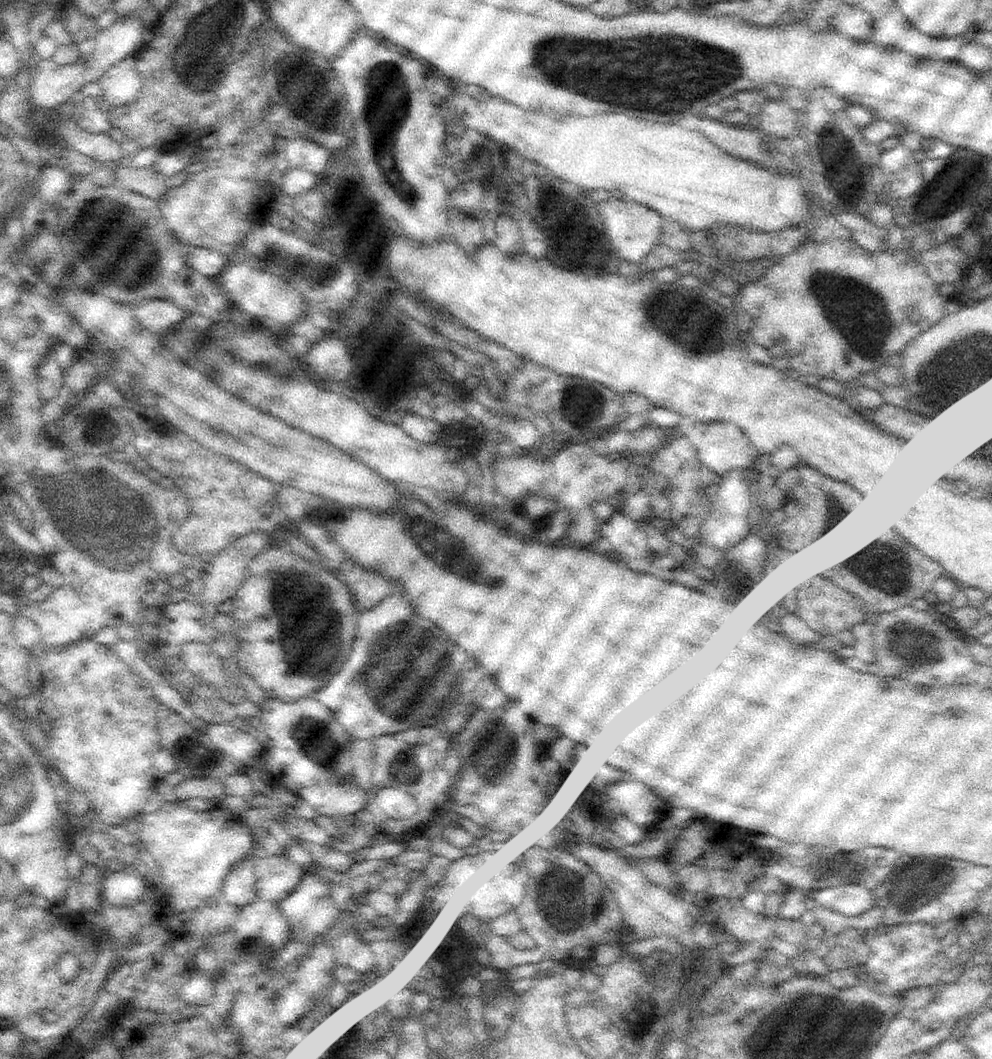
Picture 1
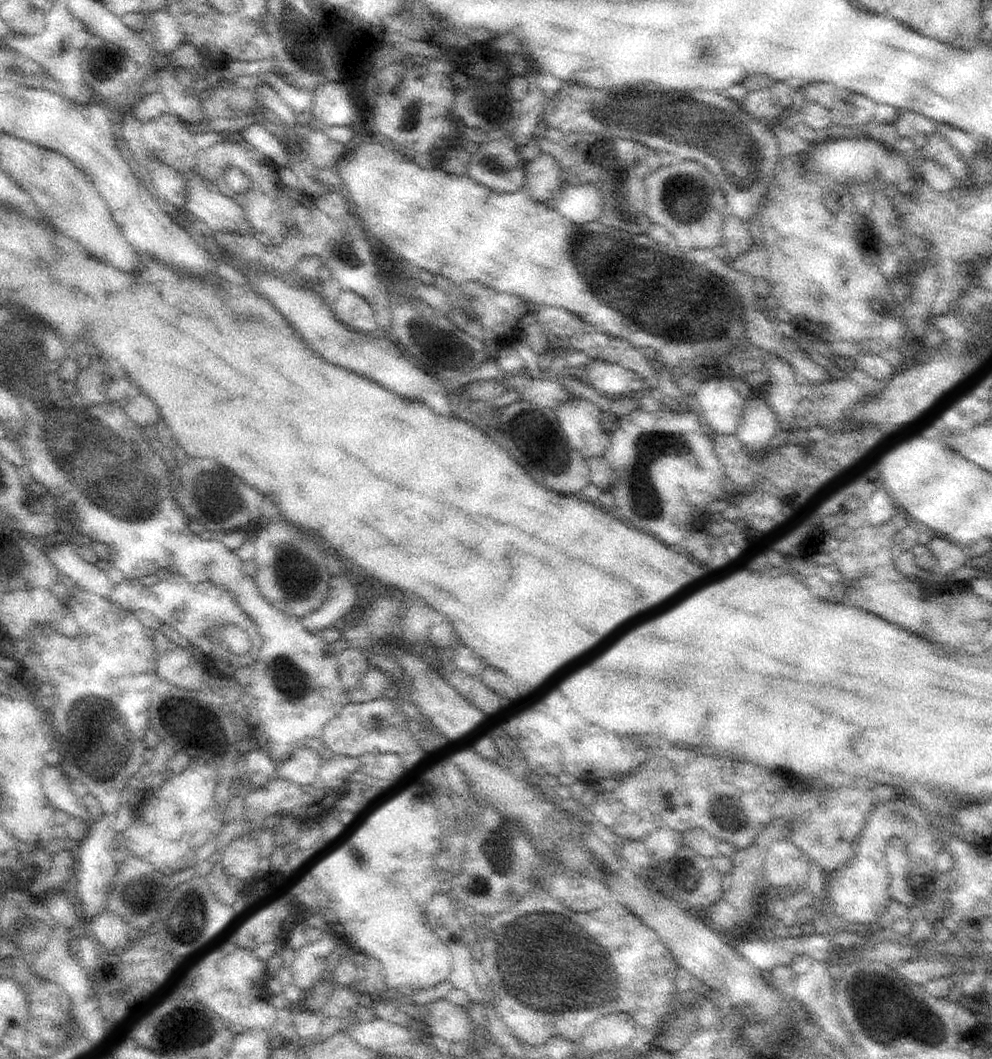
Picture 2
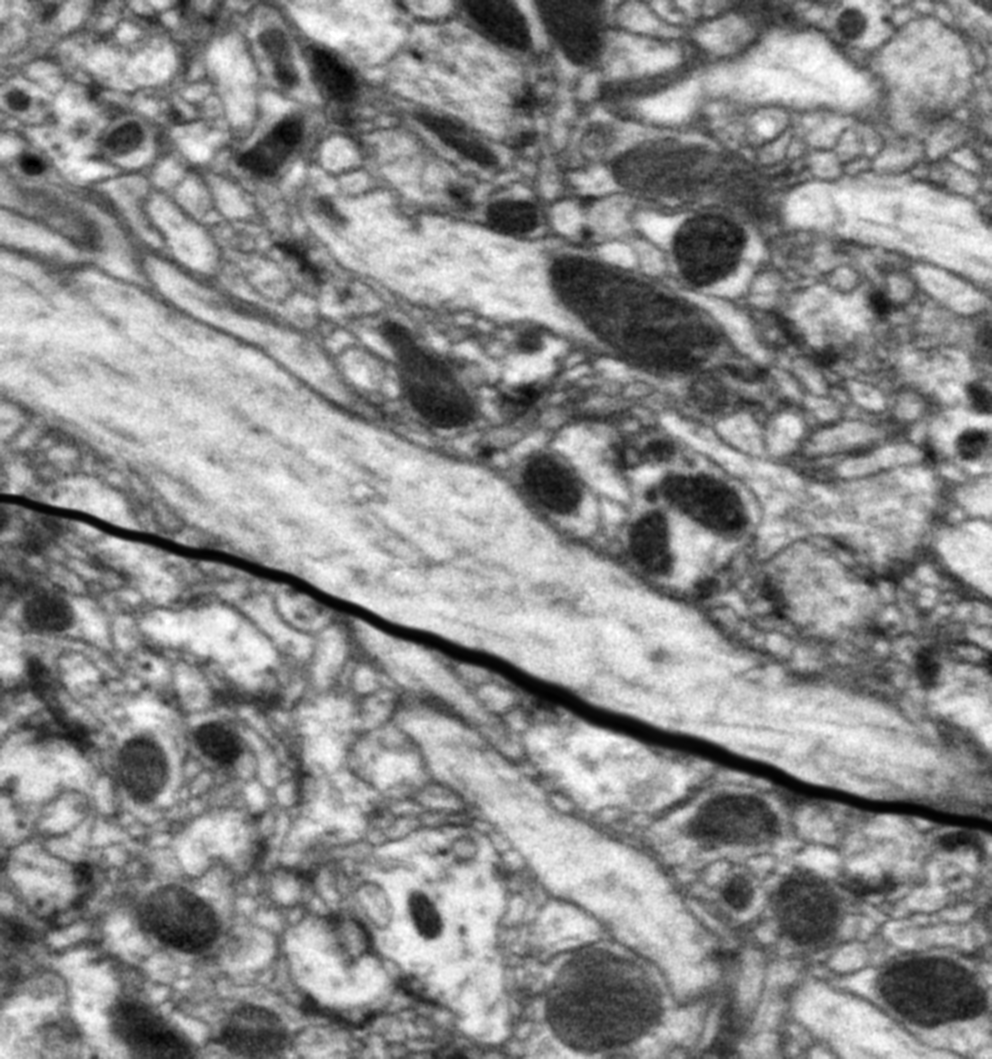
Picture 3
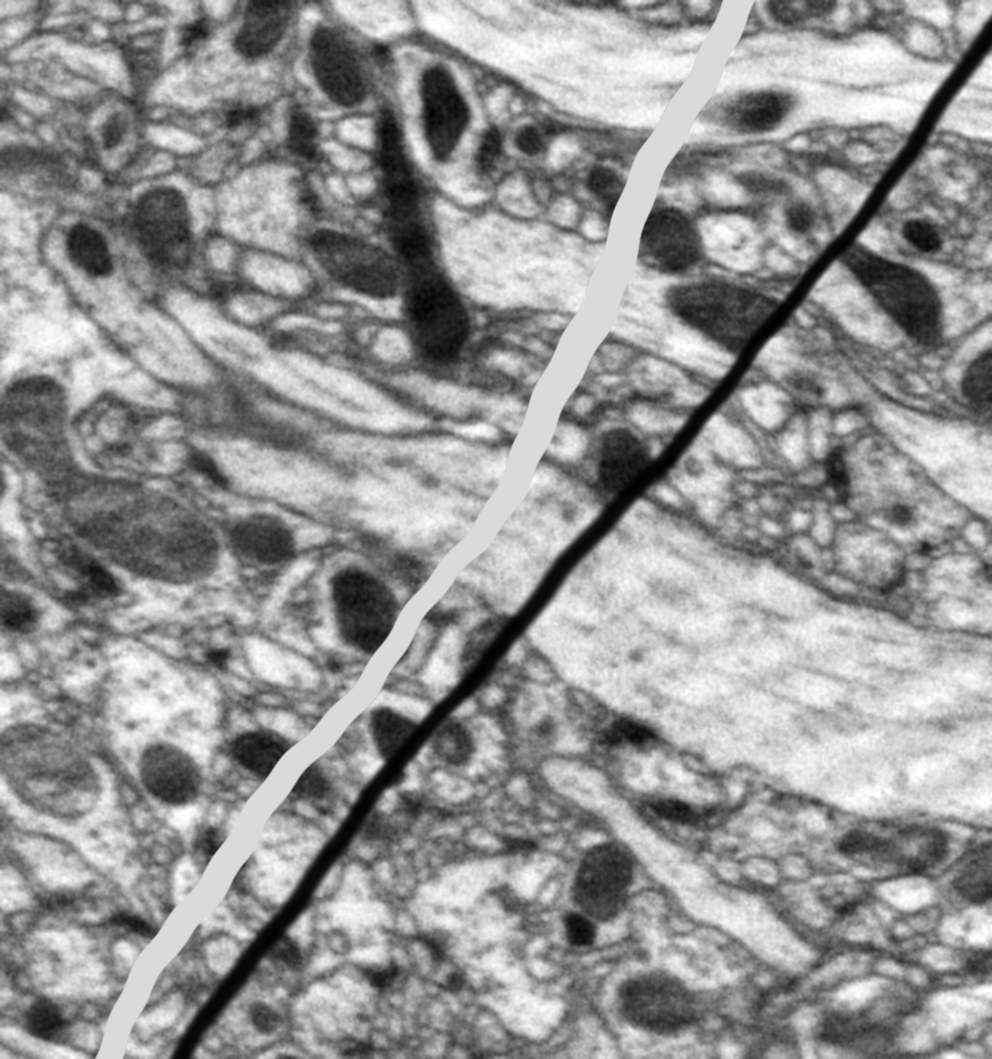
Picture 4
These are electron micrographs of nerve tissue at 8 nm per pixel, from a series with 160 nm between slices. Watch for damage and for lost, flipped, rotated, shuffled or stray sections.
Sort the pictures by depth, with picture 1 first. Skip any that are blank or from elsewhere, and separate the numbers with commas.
1, 4, 2, 3

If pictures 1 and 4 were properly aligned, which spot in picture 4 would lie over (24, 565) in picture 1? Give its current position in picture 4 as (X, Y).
(65, 578)

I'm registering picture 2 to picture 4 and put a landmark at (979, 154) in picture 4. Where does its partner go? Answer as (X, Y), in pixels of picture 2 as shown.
(948, 144)

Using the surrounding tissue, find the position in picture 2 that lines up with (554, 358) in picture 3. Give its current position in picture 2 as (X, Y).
(539, 312)

